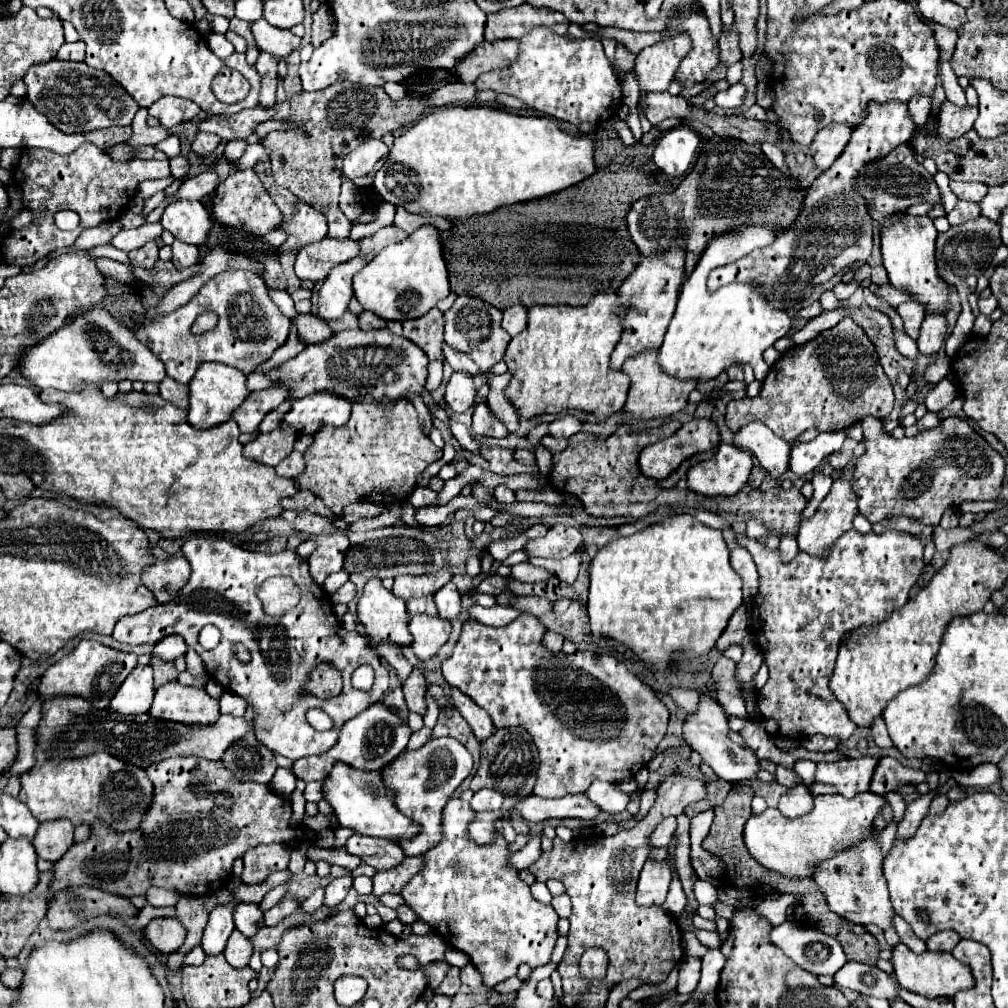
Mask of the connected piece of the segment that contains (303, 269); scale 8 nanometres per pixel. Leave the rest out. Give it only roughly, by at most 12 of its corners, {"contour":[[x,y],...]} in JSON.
{"contour":[[352,239],[310,243],[298,251],[296,275],[314,283],[354,259]]}

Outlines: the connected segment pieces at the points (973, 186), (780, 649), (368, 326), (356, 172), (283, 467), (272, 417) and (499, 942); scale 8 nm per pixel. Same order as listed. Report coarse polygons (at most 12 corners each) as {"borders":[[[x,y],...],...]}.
{"borders":[[[950,181],[950,189],[958,199],[982,201],[984,183]],[[852,529],[760,573],[762,723],[848,739],[828,687],[854,623],[886,621],[924,567],[914,535]],[[362,311],[358,315],[362,331],[386,327],[382,317]],[[380,139],[362,143],[344,159],[344,177],[368,175],[386,155]],[[292,451],[276,473],[282,477],[296,477],[304,471],[302,453]],[[286,409],[268,413],[260,423],[260,433],[270,433],[280,427]],[[498,835],[444,839],[400,895],[486,987],[550,963],[560,917],[508,869]]]}

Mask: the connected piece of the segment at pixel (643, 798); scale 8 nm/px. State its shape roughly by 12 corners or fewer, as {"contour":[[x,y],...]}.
{"contour":[[656,789],[640,793],[640,810],[644,817],[656,800]]}

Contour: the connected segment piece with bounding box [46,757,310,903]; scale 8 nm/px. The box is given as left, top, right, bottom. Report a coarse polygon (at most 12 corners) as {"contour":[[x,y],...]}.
{"contour":[[220,761],[150,765],[140,831],[96,821],[54,863],[122,897],[212,895],[260,843],[310,841]]}

